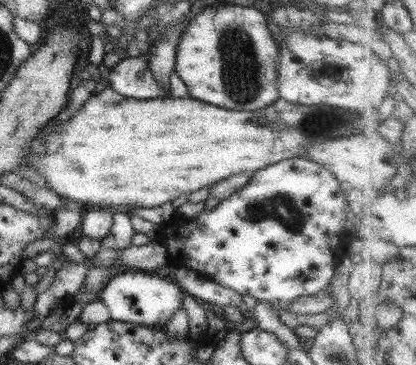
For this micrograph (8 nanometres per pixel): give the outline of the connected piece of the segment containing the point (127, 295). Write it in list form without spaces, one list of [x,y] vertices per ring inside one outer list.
[[[122,272],[107,280],[99,297],[110,313],[110,319],[123,323],[144,326],[164,326],[167,320],[180,307],[183,291],[177,284],[165,281],[162,274],[150,272]]]

